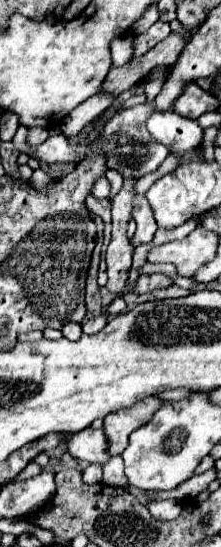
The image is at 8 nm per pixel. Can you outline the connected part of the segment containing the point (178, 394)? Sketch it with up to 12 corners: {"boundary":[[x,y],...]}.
{"boundary":[[185,388],[165,390],[155,396],[165,401],[181,401],[191,391]]}

